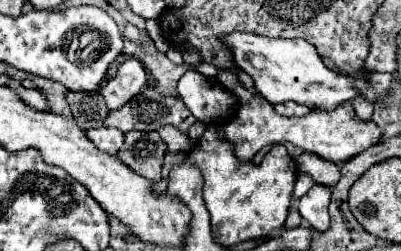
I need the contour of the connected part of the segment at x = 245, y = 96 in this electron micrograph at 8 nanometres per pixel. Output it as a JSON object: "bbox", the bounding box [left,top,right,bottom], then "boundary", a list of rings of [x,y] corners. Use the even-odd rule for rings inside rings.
{"bbox":[222,93,382,163],"boundary":[[[240,93],[238,99],[242,99],[242,105],[236,109],[236,115],[222,125],[222,135],[234,143],[234,153],[240,161],[250,161],[268,143],[292,143],[326,161],[346,163],[350,157],[356,157],[370,145],[378,145],[378,141],[382,141],[380,127],[374,121],[362,121],[356,117],[352,103],[338,105],[334,111],[312,109],[306,117],[282,117],[256,93]]]}

